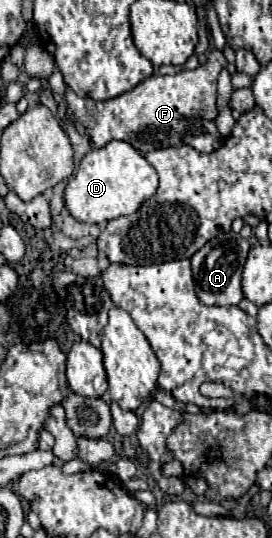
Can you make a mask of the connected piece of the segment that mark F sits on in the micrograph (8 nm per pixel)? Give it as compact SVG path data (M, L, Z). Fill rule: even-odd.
M211 50L207 64L195 70L181 70L173 76L153 74L139 82L133 90L103 102L79 98L71 88L67 88L65 102L71 114L77 118L77 122L81 122L81 126L85 128L93 146L101 148L111 140L125 140L141 154L147 154L149 150L183 144L183 132L187 128L189 116L209 116L209 120L215 120L217 78L223 66L227 66L225 56L219 50Z

